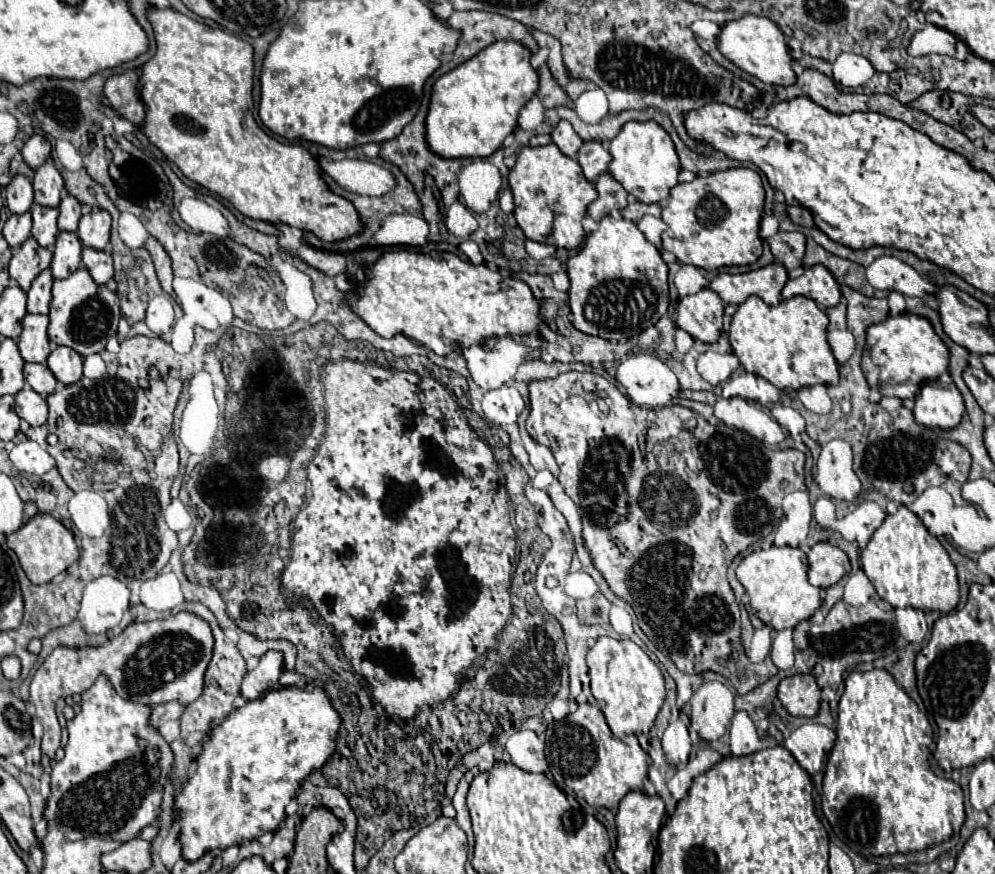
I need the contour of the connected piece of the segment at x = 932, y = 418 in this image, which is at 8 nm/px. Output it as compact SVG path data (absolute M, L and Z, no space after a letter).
M926 383L916 395L912 413L914 421L922 427L950 431L962 421L966 407L954 385L938 387L936 383Z

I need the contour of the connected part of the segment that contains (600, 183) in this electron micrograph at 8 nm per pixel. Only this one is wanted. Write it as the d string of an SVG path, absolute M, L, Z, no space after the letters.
M610 173L600 175L594 187L598 191L598 199L588 205L588 213L586 213L594 221L600 221L604 215L618 213L628 205L628 193Z

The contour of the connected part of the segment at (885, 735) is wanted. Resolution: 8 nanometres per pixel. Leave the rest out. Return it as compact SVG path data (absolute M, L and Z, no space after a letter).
M872 669L866 673L852 671L846 677L846 689L838 703L836 735L838 739L824 769L822 811L838 839L852 851L864 857L922 851L950 839L950 835L954 835L954 827L962 825L964 793L960 785L950 779L936 777L928 765L932 727L926 715L886 669Z

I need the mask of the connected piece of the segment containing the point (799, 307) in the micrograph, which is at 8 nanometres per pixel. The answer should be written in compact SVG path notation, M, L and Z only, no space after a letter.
M748 297L738 305L728 337L740 365L754 375L764 377L778 389L798 391L806 385L838 383L838 363L826 341L828 317L808 297L784 299L770 307L760 297Z

